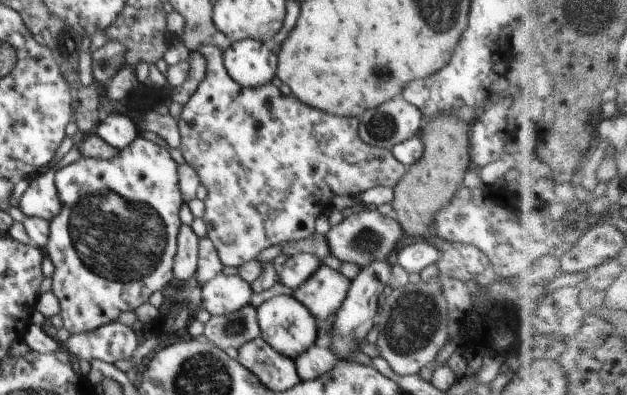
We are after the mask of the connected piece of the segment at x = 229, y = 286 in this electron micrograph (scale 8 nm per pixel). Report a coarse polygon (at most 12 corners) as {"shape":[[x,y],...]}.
{"shape":[[217,274],[202,286],[202,308],[222,316],[248,306],[251,286]]}

